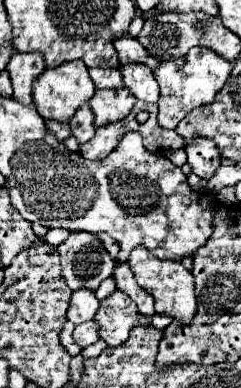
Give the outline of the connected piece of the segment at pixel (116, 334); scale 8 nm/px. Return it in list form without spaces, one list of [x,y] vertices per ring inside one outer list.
[[[120,290],[100,302],[94,320],[100,324],[100,338],[108,346],[120,346],[130,336],[130,330],[136,326],[136,318],[122,316],[130,316],[132,310],[132,300]]]

